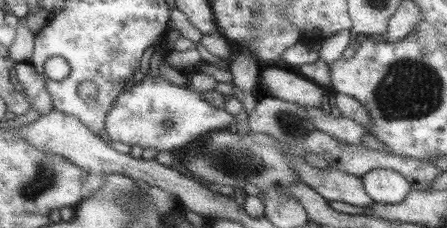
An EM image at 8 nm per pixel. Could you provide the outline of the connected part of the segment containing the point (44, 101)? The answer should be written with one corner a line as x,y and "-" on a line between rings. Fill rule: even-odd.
17,62
16,72
18,83
24,89
23,96
30,103
30,107
38,111
39,115
54,111
54,102
50,98
50,92
46,90
43,74
40,74
30,62

